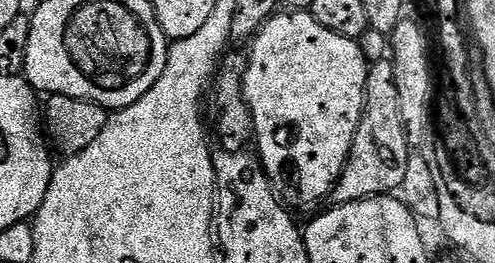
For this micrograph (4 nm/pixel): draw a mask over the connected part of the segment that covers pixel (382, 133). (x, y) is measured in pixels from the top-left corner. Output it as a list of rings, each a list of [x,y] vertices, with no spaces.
[[[386,58],[379,63],[370,64],[367,68],[363,116],[359,122],[357,137],[353,141],[353,149],[349,153],[345,169],[339,174],[339,179],[335,183],[334,202],[336,204],[352,203],[374,195],[389,195],[398,192],[401,181],[405,181],[405,165],[411,154],[413,154],[413,148],[407,142],[407,134],[401,121],[401,101],[395,84],[395,65],[390,58]]]

